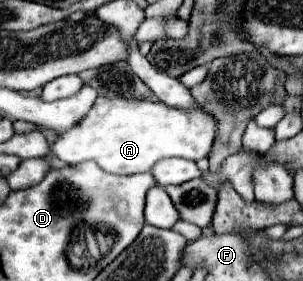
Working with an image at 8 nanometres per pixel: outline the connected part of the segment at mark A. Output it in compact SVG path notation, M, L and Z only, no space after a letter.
M98 97L88 117L84 117L76 127L72 127L72 131L66 131L64 135L56 137L52 153L68 165L78 165L82 161L94 159L108 173L132 175L146 173L160 159L168 157L184 157L192 161L208 157L216 133L216 119L200 105L196 109L184 111L148 99Z

